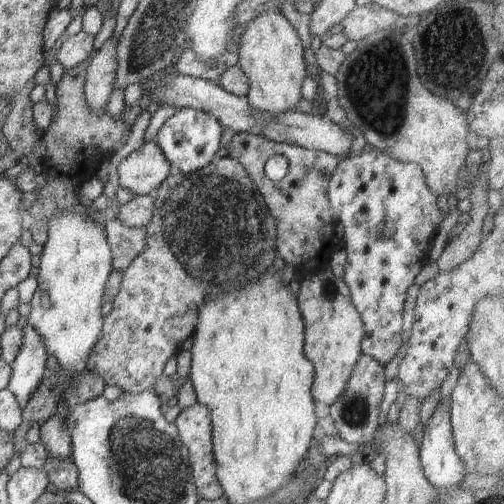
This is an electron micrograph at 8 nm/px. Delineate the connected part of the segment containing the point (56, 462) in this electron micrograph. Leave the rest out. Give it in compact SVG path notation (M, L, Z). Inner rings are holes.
M48 456L43 470L47 474L48 492L71 491L79 488L79 474L72 458Z

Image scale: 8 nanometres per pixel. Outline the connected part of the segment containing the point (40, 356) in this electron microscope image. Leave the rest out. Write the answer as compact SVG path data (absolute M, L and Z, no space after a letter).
M28 322L21 329L22 346L11 364L12 374L7 389L20 405L28 402L40 379L46 374L45 365L49 354L40 333Z

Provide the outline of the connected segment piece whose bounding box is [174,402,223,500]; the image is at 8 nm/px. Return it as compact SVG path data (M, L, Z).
M197 402L181 409L174 424L180 440L188 449L194 484L200 498L220 498L223 490L215 473L210 409Z

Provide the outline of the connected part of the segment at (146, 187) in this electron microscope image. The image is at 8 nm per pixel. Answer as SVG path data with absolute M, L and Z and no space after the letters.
M145 142L121 160L119 184L136 197L150 195L168 178L170 165L157 142Z

